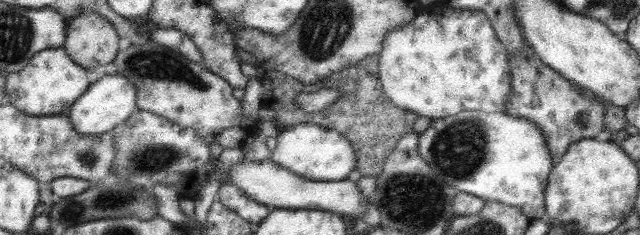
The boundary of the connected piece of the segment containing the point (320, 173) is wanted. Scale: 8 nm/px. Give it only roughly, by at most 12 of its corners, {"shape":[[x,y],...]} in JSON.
{"shape":[[313,123],[281,130],[270,158],[317,182],[356,163],[345,135]]}

